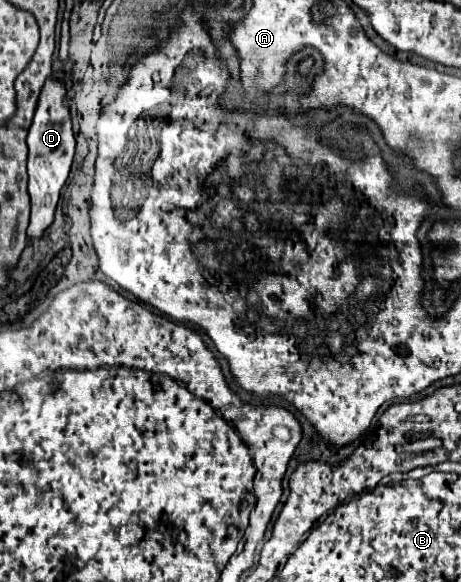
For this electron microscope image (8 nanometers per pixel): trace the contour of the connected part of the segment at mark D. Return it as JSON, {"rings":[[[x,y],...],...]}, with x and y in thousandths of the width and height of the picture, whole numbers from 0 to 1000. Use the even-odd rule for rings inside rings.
{"rings":[[[106,131],[89,151],[72,213],[61,223],[59,326],[65,337],[67,366],[59,412],[89,409],[98,402],[98,395],[111,388],[111,381],[119,375],[119,357],[128,347],[132,323],[154,296],[158,265],[163,265],[163,234],[158,234],[154,189],[150,189],[150,182],[141,182],[141,162],[145,162],[141,141],[132,134]]]}

